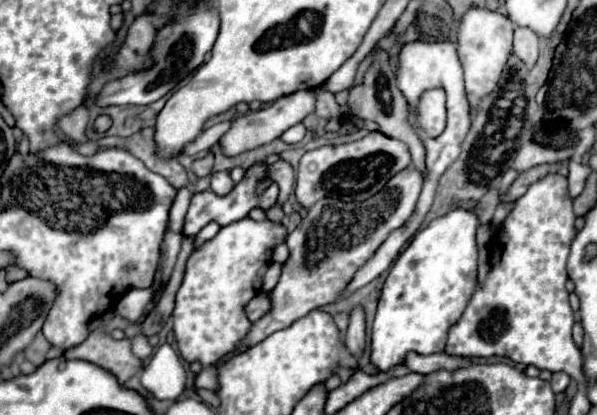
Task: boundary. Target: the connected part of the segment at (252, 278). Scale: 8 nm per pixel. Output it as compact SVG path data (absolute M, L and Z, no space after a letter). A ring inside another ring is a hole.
M243 218L223 226L215 238L193 250L173 310L173 333L183 360L201 362L203 366L219 364L235 350L251 328L243 306L259 294L273 248L285 240L285 234L287 230L281 224Z

